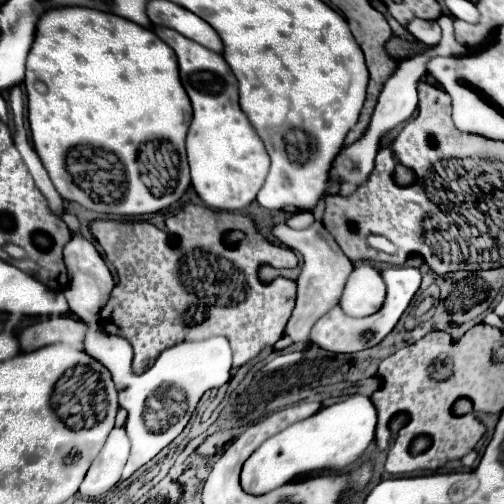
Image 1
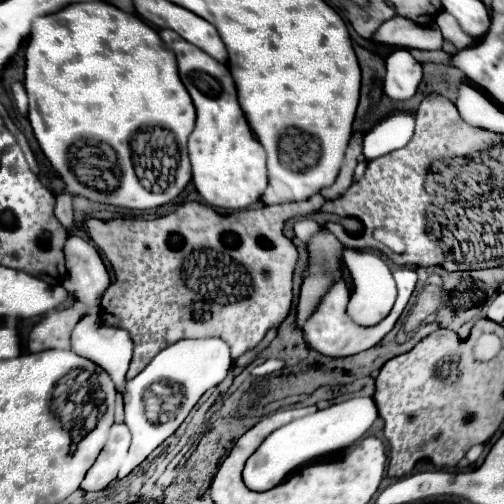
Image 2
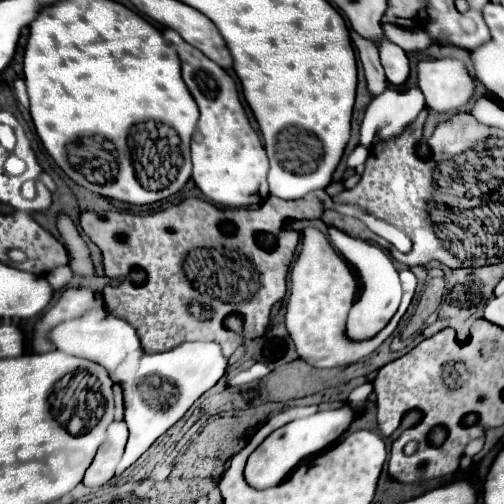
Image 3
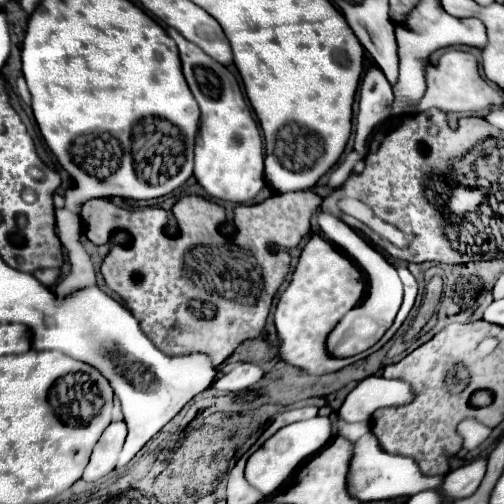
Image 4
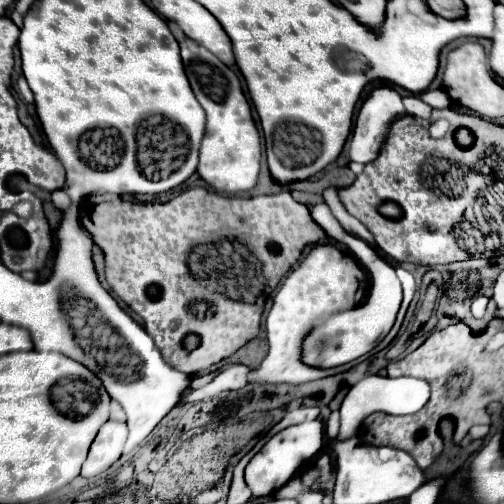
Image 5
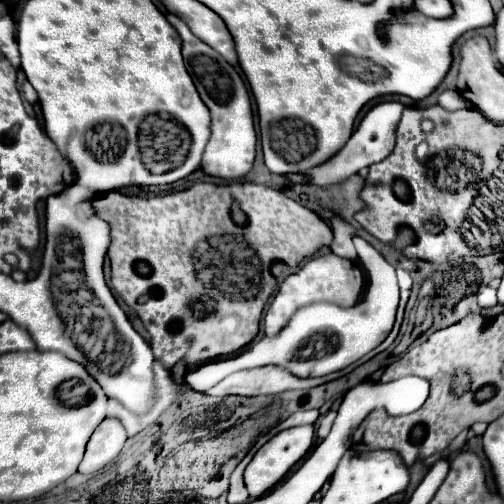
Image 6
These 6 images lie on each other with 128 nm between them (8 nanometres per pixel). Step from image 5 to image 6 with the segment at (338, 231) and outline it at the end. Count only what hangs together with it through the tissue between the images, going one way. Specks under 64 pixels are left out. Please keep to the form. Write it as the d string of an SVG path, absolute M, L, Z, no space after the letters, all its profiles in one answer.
M354 238L354 246L358 252L358 260L368 270L368 290L364 298L352 308L340 308L328 302L316 302L308 308L300 308L292 316L292 320L284 326L284 330L276 338L262 338L250 350L228 358L202 364L200 368L192 368L184 380L192 384L196 390L208 390L216 386L222 378L232 372L244 368L256 368L264 364L278 364L294 372L296 376L326 376L330 372L338 372L352 362L360 360L364 354L374 350L384 338L390 334L398 308L398 280L396 270L384 260L384 256L372 248L364 238Z

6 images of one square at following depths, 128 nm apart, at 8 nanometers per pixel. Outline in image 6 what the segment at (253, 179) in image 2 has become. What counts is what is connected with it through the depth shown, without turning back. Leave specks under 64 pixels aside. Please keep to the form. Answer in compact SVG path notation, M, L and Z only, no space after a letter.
M168 14L166 18L182 38L182 56L186 62L186 70L192 76L202 102L212 114L212 134L202 156L202 170L208 176L224 180L244 178L252 170L256 158L256 130L244 80L220 54L216 54L208 44L198 40L178 16Z

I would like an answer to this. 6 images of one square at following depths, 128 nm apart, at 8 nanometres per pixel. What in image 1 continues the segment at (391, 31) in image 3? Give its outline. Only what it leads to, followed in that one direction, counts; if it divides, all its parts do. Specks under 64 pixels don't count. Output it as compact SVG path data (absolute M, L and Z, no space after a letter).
M416 18L406 28L408 28L408 32L414 38L418 38L420 42L424 42L428 46L436 46L440 42L440 26L434 20L420 20L420 18Z

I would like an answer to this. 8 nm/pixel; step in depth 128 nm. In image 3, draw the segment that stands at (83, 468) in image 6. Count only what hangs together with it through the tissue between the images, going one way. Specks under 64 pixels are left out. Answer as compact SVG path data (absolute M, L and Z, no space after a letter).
M112 422L108 426L108 438L98 448L94 462L86 470L86 476L82 480L84 486L90 486L90 488L104 486L116 474L116 466L122 460L126 440L128 440L126 424L124 422Z

